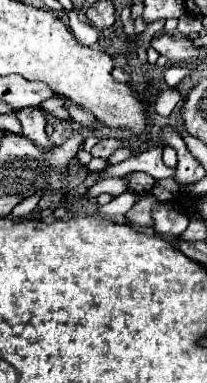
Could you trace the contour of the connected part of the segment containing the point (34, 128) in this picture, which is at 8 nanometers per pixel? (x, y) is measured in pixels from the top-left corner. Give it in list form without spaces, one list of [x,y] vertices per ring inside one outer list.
[[[40,105],[16,109],[16,117],[18,117],[20,123],[22,123],[24,135],[26,135],[34,145],[38,145],[38,147],[44,149],[44,151],[50,149],[50,147],[54,147],[54,145],[50,143],[46,131],[44,131],[48,117],[46,117],[46,111],[44,111]]]

